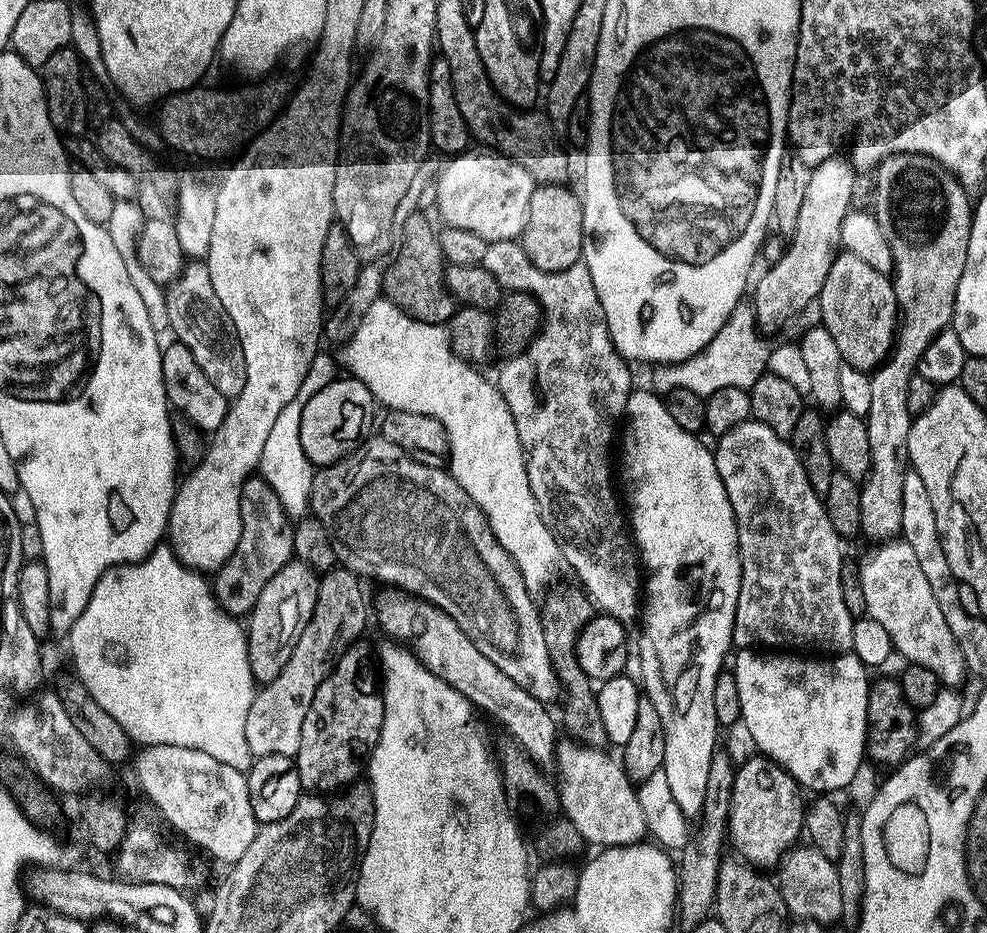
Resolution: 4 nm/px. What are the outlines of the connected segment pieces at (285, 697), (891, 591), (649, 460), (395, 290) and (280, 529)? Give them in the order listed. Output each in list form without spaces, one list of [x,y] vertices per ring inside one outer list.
[[[337,566],[320,576],[318,602],[314,602],[314,614],[310,614],[310,622],[306,622],[306,630],[302,630],[302,638],[298,638],[298,646],[294,646],[294,654],[290,654],[290,662],[274,678],[274,682],[263,685],[256,697],[250,702],[250,714],[246,714],[246,746],[250,746],[253,757],[282,754],[296,757],[298,746],[302,742],[302,722],[306,722],[306,710],[310,710],[310,702],[314,702],[314,694],[318,694],[318,686],[331,672],[333,664],[340,659],[344,649],[352,647],[361,639],[364,627],[370,620],[370,604],[364,601],[364,588],[361,577],[349,568]]]
[[[903,538],[890,540],[879,545],[880,548],[868,561],[859,565],[862,591],[866,596],[867,615],[889,634],[892,647],[897,653],[905,656],[905,661],[926,666],[926,670],[934,670],[941,685],[960,686],[966,677],[962,650],[958,642],[954,642],[954,634],[950,634],[950,626],[946,626],[946,618],[942,618],[942,610],[938,607],[938,598],[934,598],[934,590],[930,590],[930,582],[926,582],[926,574],[922,574],[922,566],[918,563],[918,554]]]
[[[633,390],[628,396],[626,402],[626,410],[624,411],[626,417],[626,423],[622,428],[622,436],[624,432],[624,484],[628,487],[628,504],[626,500],[626,512],[630,517],[630,531],[633,541],[638,549],[638,555],[642,561],[643,567],[647,569],[646,572],[646,591],[642,596],[642,621],[644,620],[644,633],[640,636],[640,676],[642,681],[643,695],[650,701],[654,702],[654,710],[658,710],[658,718],[662,718],[662,730],[666,730],[666,750],[664,751],[664,767],[662,771],[666,774],[666,783],[670,786],[670,794],[674,798],[674,802],[678,802],[678,810],[682,810],[682,814],[689,818],[699,818],[702,814],[702,806],[706,802],[706,781],[708,781],[710,775],[710,762],[712,761],[712,755],[718,751],[718,744],[716,744],[716,732],[718,733],[718,725],[714,718],[714,682],[718,678],[718,674],[725,667],[724,659],[728,656],[728,648],[733,647],[732,631],[734,630],[734,614],[736,613],[736,607],[738,606],[738,594],[740,593],[740,583],[742,582],[742,566],[740,565],[740,551],[738,550],[738,530],[736,529],[736,519],[734,518],[734,510],[730,506],[730,498],[726,494],[726,486],[722,486],[722,478],[718,474],[718,466],[716,465],[716,457],[713,449],[708,448],[700,441],[699,435],[682,430],[682,426],[678,426],[678,422],[674,422],[674,418],[670,418],[670,410],[667,403],[659,395],[656,395],[652,390],[646,390],[646,392],[640,392],[640,390]]]
[[[419,216],[404,226],[404,235],[399,241],[400,257],[393,262],[392,268],[390,264],[384,273],[383,295],[393,300],[402,311],[413,316],[415,320],[447,325],[456,312],[458,302],[446,286],[446,261],[442,254],[437,225],[434,226],[426,217]]]
[[[259,474],[249,476],[242,486],[242,538],[238,538],[238,546],[234,554],[216,569],[214,573],[214,591],[221,608],[233,618],[243,617],[251,613],[258,602],[258,594],[262,594],[262,586],[282,570],[284,564],[294,559],[292,551],[293,525],[274,490]]]

